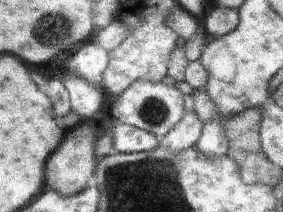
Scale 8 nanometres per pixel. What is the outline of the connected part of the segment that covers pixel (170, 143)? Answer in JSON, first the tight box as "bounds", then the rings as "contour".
{"bounds":[158,111,204,153],"contour":[[[184,111],[181,120],[158,141],[158,146],[174,153],[196,145],[204,122],[193,111]]]}

